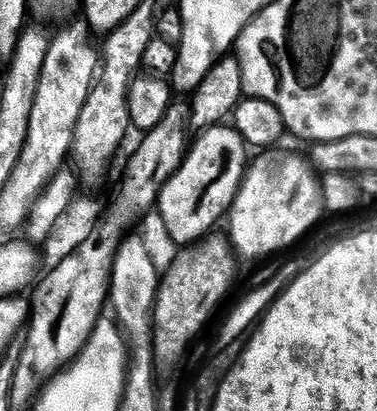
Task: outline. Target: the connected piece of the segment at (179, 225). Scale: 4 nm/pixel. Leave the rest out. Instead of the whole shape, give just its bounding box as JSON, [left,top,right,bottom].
[157,123,249,247]

